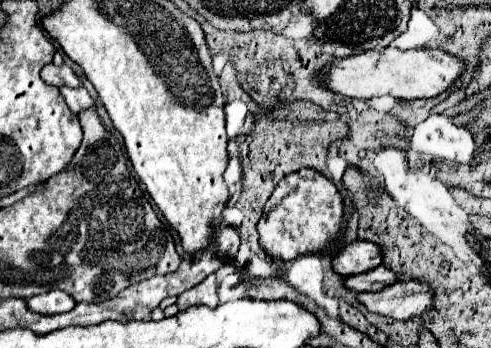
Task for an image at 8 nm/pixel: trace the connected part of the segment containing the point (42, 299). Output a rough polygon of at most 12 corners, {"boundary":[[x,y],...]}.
{"boundary":[[61,290],[29,298],[27,306],[51,316],[69,312],[75,302]]}

